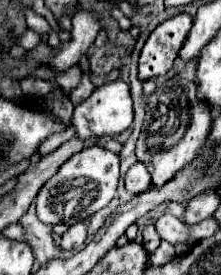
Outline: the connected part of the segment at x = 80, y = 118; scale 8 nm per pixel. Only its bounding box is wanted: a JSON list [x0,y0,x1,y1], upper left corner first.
[70,79,134,139]

